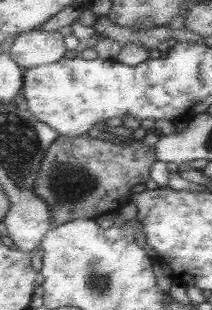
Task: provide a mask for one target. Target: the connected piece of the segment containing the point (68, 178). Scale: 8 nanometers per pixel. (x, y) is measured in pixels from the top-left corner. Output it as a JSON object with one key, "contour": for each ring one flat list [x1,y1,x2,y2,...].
{"contour":[[87,133,73,138,57,135,39,160,39,170,35,174,35,184,32,186,35,196,38,196,49,209,51,226,56,227,76,218,95,219,101,214,117,211,131,200,130,188,144,184,148,180,149,167,155,161,152,148,138,143,139,141,135,140,131,145,121,146,91,138]]}

